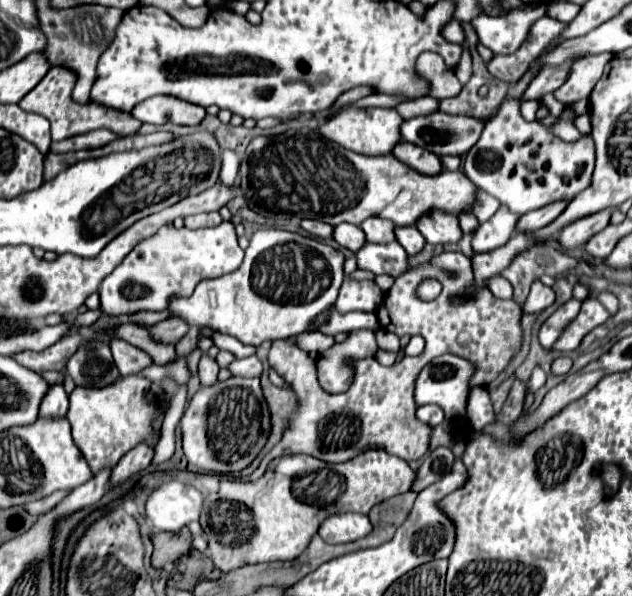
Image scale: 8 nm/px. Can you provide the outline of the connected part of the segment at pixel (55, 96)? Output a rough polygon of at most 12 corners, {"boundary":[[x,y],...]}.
{"boundary":[[51,68],[19,100],[45,116],[51,138],[97,128],[119,136],[141,126],[131,114],[71,100],[75,74]]}

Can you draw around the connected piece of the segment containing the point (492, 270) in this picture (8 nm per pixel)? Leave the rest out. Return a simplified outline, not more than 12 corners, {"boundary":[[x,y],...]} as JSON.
{"boundary":[[515,234],[501,248],[471,258],[475,284],[497,276],[535,238]]}

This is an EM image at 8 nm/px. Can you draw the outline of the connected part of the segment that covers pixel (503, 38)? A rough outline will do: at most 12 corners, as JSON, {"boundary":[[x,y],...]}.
{"boundary":[[547,6],[509,10],[471,26],[493,54],[511,54]]}

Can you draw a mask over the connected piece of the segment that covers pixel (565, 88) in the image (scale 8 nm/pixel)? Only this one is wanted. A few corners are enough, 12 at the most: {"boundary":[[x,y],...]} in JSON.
{"boundary":[[611,54],[577,60],[555,98],[577,102],[589,98]]}

